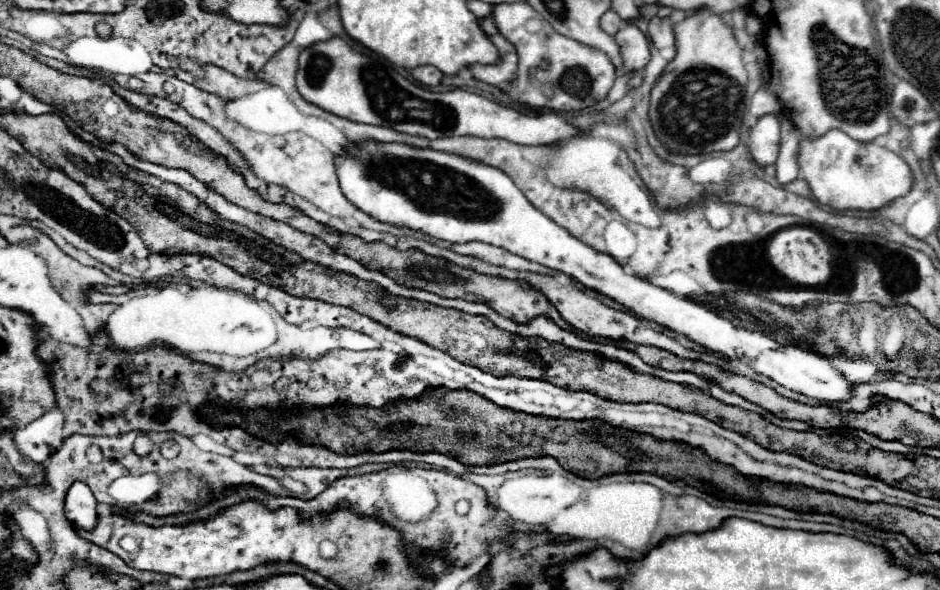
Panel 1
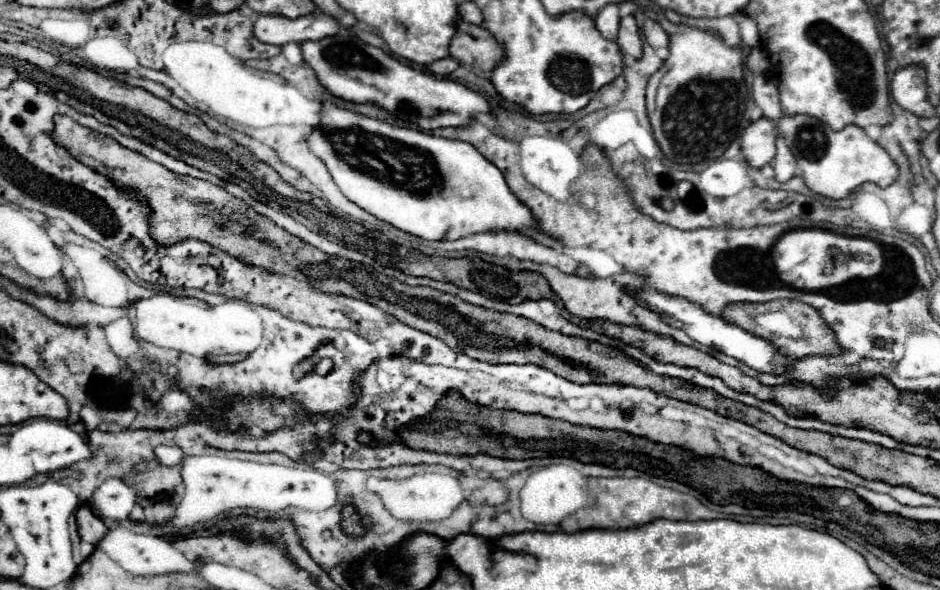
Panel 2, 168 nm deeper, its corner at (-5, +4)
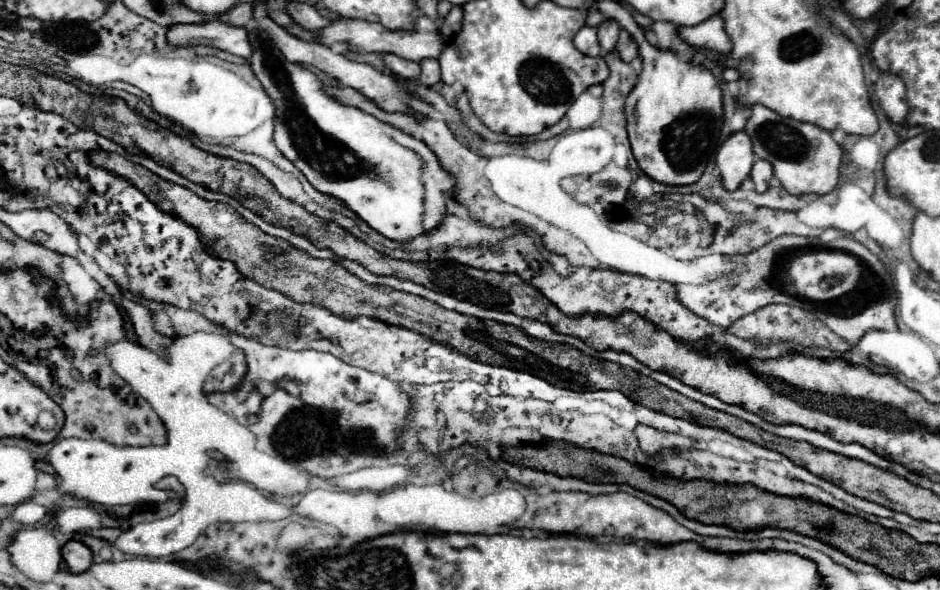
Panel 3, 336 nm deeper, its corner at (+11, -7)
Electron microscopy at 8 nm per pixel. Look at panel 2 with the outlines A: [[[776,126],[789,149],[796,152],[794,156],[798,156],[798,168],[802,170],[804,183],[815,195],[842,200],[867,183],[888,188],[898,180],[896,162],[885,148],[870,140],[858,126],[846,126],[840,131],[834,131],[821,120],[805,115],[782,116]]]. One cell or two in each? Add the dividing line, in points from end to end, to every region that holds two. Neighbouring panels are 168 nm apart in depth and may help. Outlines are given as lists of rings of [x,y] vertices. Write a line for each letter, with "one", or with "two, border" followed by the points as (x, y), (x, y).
A: one

